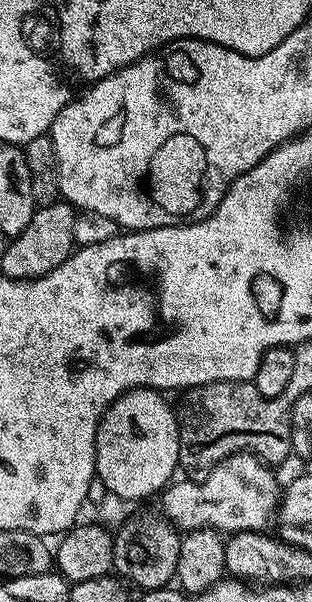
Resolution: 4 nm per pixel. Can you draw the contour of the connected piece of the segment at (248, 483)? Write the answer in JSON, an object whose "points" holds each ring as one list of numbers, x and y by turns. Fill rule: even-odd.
{"points":[[229,453,221,463,217,463,203,476,201,483,192,479,173,482,163,492,164,511,169,523,181,532,197,531,203,527,213,527,221,533,235,533,237,531,264,531,267,523,273,522,282,498,282,483,276,480,271,466,264,460,247,453]]}

